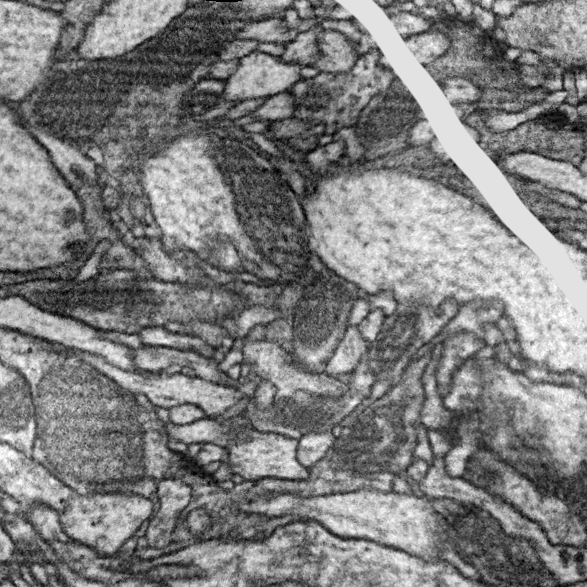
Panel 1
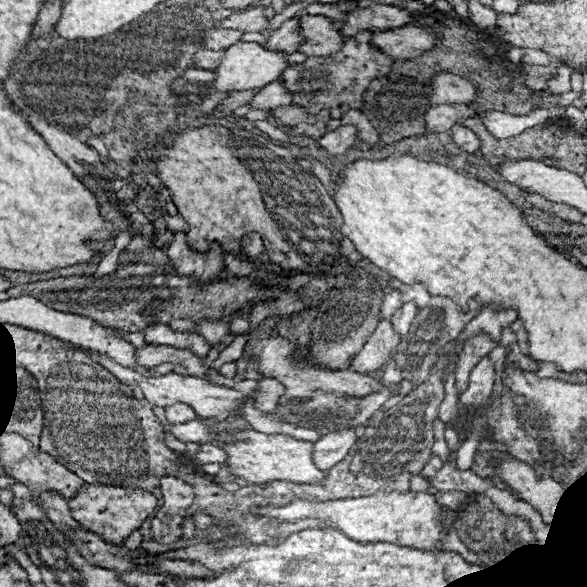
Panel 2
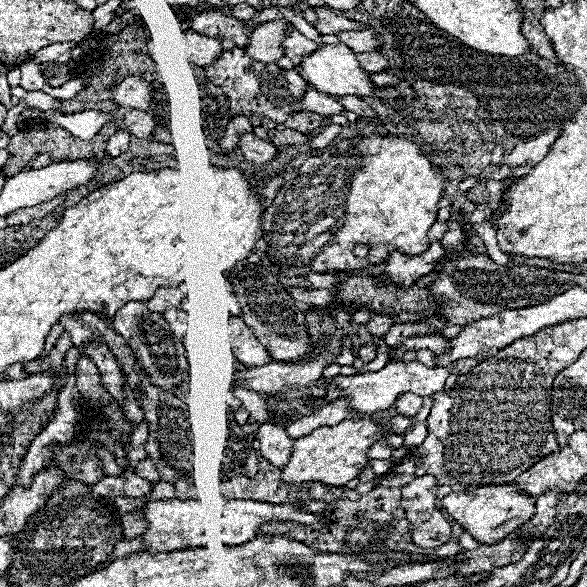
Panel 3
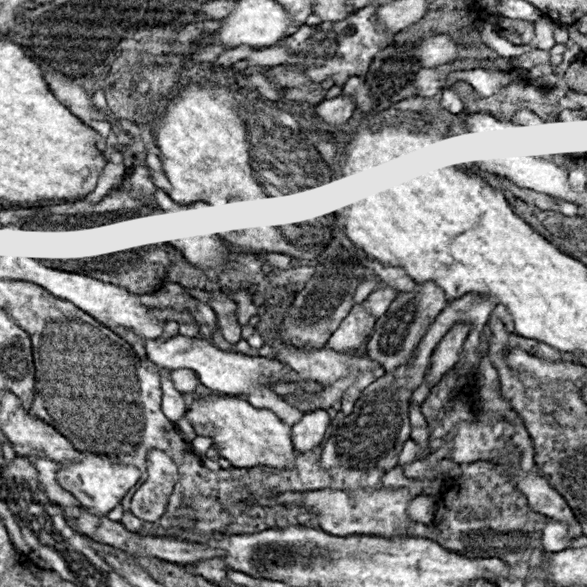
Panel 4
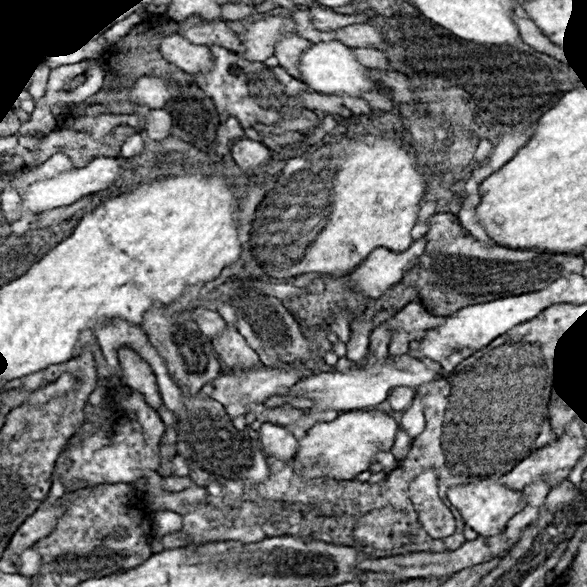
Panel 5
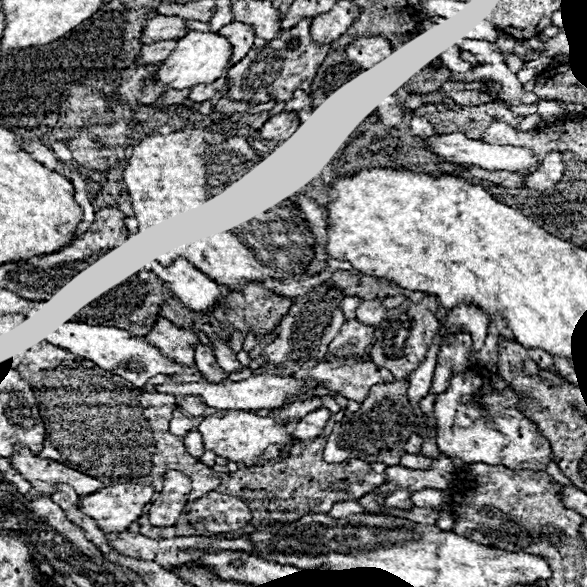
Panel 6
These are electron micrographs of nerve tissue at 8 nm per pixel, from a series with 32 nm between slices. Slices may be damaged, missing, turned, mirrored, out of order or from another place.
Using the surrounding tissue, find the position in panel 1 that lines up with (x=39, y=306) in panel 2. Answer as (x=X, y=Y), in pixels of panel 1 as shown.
(x=26, y=307)

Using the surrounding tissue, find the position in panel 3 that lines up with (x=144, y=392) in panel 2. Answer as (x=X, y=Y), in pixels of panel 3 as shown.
(x=444, y=382)

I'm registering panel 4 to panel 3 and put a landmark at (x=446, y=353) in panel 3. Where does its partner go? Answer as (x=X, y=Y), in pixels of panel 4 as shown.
(x=146, y=323)

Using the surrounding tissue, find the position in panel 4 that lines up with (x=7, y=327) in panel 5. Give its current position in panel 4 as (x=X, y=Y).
(x=577, y=303)

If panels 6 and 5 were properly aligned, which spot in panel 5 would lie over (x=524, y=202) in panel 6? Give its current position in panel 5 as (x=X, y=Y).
(x=45, y=241)

